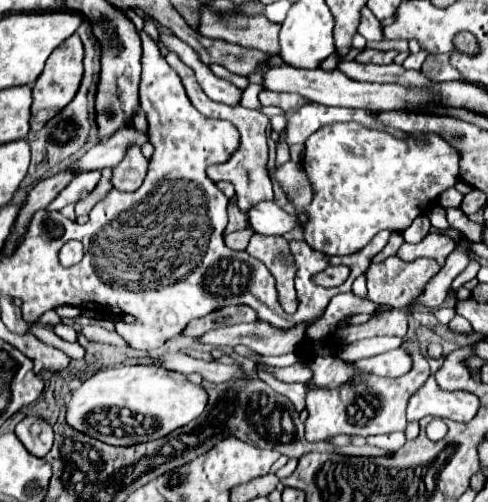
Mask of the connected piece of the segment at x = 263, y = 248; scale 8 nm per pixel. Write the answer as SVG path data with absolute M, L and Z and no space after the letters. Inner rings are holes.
M253 234L247 246L247 254L263 260L265 266L271 266L279 294L279 304L286 313L293 314L298 308L294 287L296 267L293 266L287 240L283 236Z

